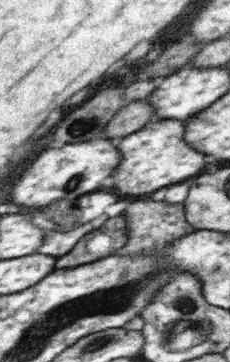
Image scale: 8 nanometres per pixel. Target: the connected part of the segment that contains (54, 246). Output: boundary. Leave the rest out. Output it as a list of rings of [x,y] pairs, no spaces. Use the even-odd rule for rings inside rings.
[[[103,213],[101,216],[97,216],[95,220],[90,220],[66,232],[47,230],[45,231],[45,239],[42,240],[41,250],[35,253],[52,257],[63,256],[63,254],[69,252],[69,250],[75,246],[75,242],[77,242],[83,234],[87,234],[87,232],[96,229],[99,225],[103,224],[105,220],[107,220],[107,215]]]

